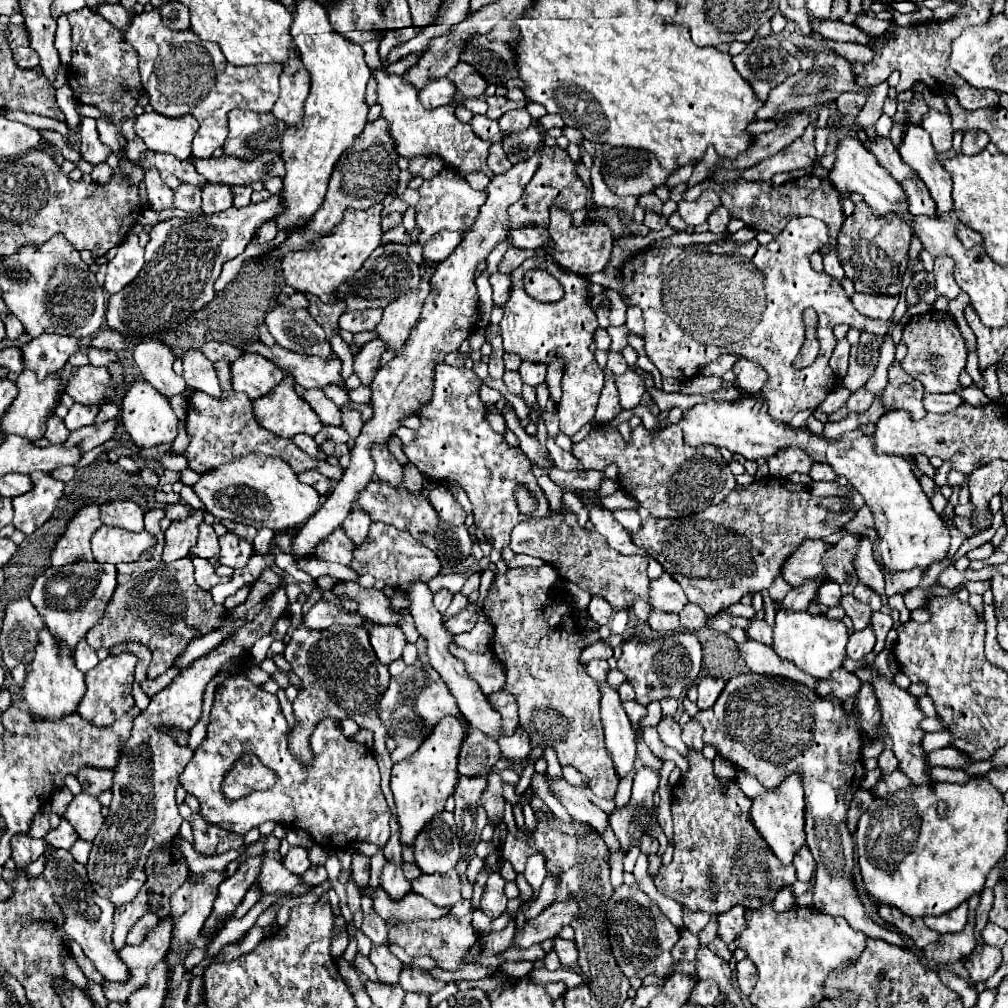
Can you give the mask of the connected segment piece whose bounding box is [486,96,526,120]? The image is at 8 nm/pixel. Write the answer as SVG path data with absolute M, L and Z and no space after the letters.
M502 96L486 98L486 102L488 102L488 112L486 112L486 116L492 120L500 118L500 116L502 116L504 112L508 112L508 110L514 110L514 108L522 108L522 106L526 106L526 100L522 100L522 102L512 102L512 100L502 98Z

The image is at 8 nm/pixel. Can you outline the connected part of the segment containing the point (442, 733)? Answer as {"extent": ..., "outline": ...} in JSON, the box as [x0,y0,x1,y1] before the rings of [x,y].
{"extent":[390,720,466,846],"outline":[[[442,720],[442,724],[438,724],[432,730],[432,736],[428,736],[428,740],[424,740],[424,744],[412,756],[402,760],[400,764],[394,764],[390,788],[394,792],[396,812],[400,820],[402,846],[414,846],[414,840],[420,834],[420,830],[444,810],[446,798],[454,792],[454,786],[458,782],[458,752],[464,732],[466,726],[458,720]]]}

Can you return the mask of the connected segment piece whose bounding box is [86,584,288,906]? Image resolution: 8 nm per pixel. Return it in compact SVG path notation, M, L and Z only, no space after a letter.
M282 584L270 594L270 598L266 598L264 608L252 622L246 622L206 656L180 670L180 674L164 688L164 692L158 692L150 700L150 706L134 720L128 748L124 748L124 756L114 770L114 798L110 804L110 814L104 820L104 828L92 842L90 860L86 864L88 878L102 898L108 898L116 906L132 902L146 882L146 858L156 846L168 846L180 830L182 816L176 808L174 788L178 784L178 776L192 758L192 750L188 746L176 744L168 728L174 728L178 734L190 732L190 728L202 716L202 702L208 682L222 670L226 662L240 658L254 646L256 640L270 634L272 624L284 614L286 606L286 584Z

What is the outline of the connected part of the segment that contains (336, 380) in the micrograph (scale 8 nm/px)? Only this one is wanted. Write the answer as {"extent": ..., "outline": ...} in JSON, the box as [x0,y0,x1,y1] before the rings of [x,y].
{"extent":[246,342,346,390],"outline":[[[262,342],[250,344],[246,348],[246,352],[258,352],[262,356],[266,356],[268,360],[274,360],[276,364],[280,364],[280,368],[284,368],[284,372],[292,372],[296,382],[304,388],[324,390],[330,384],[336,384],[340,388],[346,386],[344,378],[340,376],[342,362],[336,354],[332,354],[328,360],[324,360],[320,356],[306,356],[306,354],[298,354],[298,352],[288,352],[280,346],[268,348]]]}

